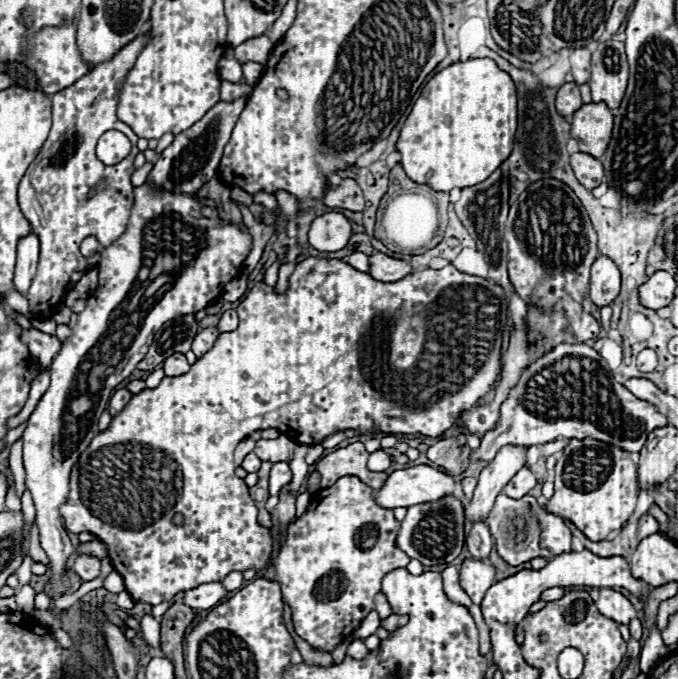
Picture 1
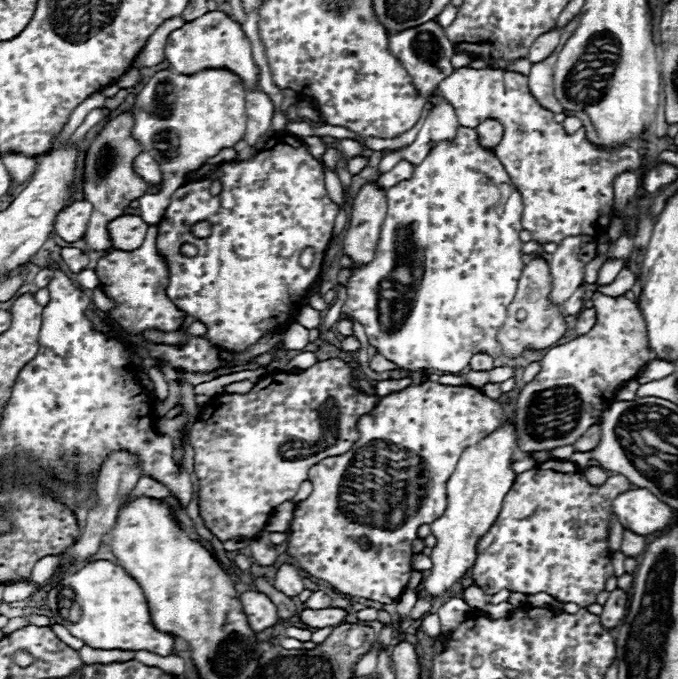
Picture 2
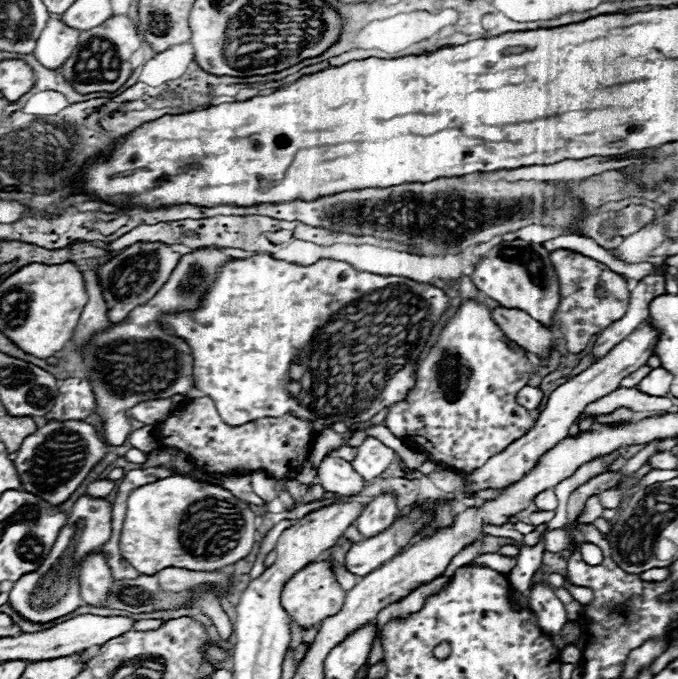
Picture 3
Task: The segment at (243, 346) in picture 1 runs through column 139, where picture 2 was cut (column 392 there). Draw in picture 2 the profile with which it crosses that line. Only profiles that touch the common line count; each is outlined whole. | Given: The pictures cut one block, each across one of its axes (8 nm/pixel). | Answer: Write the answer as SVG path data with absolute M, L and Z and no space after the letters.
M424 382L424 384L408 386L408 388L400 390L400 392L394 392L394 394L388 394L388 396L380 398L380 402L376 404L376 408L370 414L366 414L366 416L360 418L360 422L358 422L358 432L360 432L358 442L354 442L354 446L346 454L340 454L340 456L334 456L334 458L324 458L324 462L318 462L308 472L308 480L312 482L314 490L312 490L312 494L306 500L302 500L302 502L296 504L294 520L292 520L292 526L288 530L290 536L288 536L288 548L286 548L286 552L292 558L298 560L300 570L308 572L314 578L320 578L320 580L328 582L334 590L338 590L342 594L360 596L360 598L376 600L376 602L382 602L382 604L392 604L394 600L400 598L402 590L406 588L406 584L410 580L410 572L412 572L412 540L418 538L418 534L416 534L418 526L432 524L446 510L446 504L448 504L448 498L446 498L446 480L452 476L452 472L454 472L454 468L456 468L456 464L460 460L460 454L468 446L478 444L488 434L492 434L494 430L498 430L504 424L504 420L506 418L504 418L502 404L498 400L488 398L486 394L482 394L478 388L472 388L472 386L442 386L438 382Z

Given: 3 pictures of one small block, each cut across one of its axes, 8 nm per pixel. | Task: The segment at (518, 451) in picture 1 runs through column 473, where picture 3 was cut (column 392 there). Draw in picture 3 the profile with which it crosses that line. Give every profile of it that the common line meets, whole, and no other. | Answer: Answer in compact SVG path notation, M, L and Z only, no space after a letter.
M378 496L364 508L360 518L356 518L354 526L364 538L372 538L384 532L394 522L396 514L398 514L396 500L392 496Z

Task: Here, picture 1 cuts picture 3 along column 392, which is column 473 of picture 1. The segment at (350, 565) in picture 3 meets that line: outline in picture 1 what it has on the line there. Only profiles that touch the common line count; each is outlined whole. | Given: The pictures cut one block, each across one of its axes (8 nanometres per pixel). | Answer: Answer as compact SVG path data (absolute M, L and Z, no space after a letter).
M474 522L472 524L472 528L466 536L466 546L474 558L482 558L482 560L488 558L492 546L494 546L494 540L490 536L486 522Z

